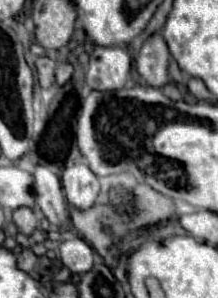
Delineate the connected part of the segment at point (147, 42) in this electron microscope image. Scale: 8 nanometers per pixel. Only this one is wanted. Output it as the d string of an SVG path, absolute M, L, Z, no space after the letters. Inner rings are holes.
M154 32L150 36L144 36L142 48L136 58L136 68L138 74L146 80L146 84L162 88L168 82L168 60L170 52L162 34Z

